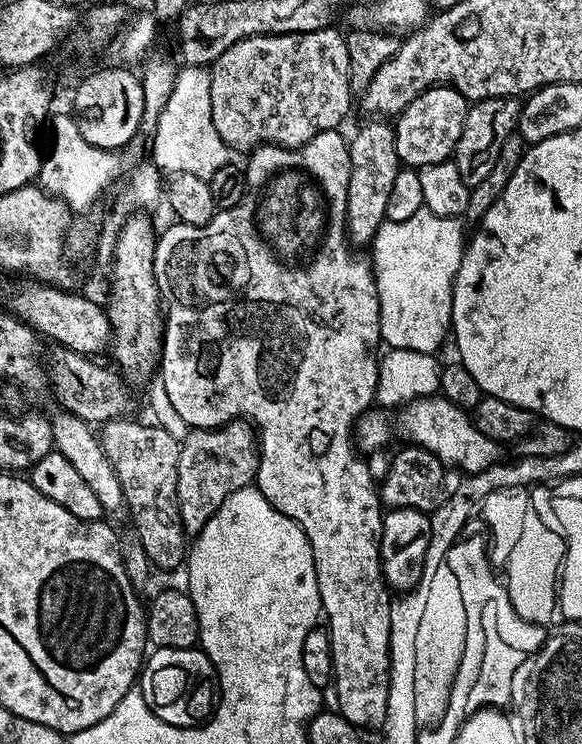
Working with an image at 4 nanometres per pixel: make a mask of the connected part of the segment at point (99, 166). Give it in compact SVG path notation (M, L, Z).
M60 114L51 119L52 142L49 152L47 149L41 161L38 184L44 191L63 201L74 214L86 214L102 190L115 182L122 170L122 162L115 151L86 142L76 118L68 116Z

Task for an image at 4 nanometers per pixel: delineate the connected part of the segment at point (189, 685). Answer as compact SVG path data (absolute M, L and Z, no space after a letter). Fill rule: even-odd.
M199 647L149 651L140 670L138 687L150 711L171 728L194 728L205 723L218 700L218 681L212 659Z

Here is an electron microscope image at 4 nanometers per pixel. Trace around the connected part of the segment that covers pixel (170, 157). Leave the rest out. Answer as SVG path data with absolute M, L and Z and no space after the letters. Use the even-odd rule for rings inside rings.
M183 65L177 71L174 90L152 135L154 142L150 160L161 173L188 173L208 179L230 162L230 149L218 137L214 127L210 99L211 77L211 71L203 65Z

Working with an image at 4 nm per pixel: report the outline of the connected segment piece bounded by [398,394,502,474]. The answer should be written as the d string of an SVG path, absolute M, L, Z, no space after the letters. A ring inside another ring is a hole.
M439 394L413 400L401 407L398 414L400 432L408 439L405 441L411 442L417 448L430 450L430 454L434 454L450 468L471 474L485 472L488 467L501 463L501 445L482 434L475 419L465 409L454 406Z

